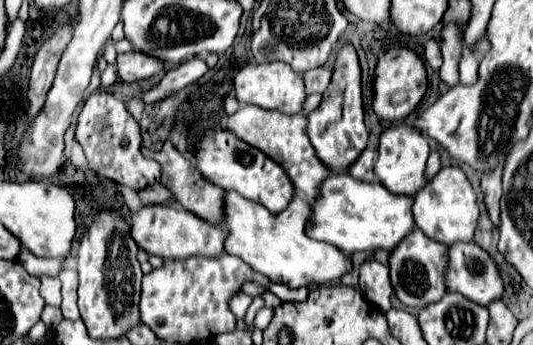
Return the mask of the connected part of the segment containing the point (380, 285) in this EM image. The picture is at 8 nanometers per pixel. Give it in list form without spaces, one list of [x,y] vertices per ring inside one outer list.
[[[375,259],[365,261],[361,265],[359,285],[361,285],[361,293],[367,297],[367,301],[377,305],[379,309],[385,309],[385,311],[391,309],[389,295],[393,293],[393,289],[391,289],[391,281],[389,281],[389,269],[385,265],[381,265]]]

